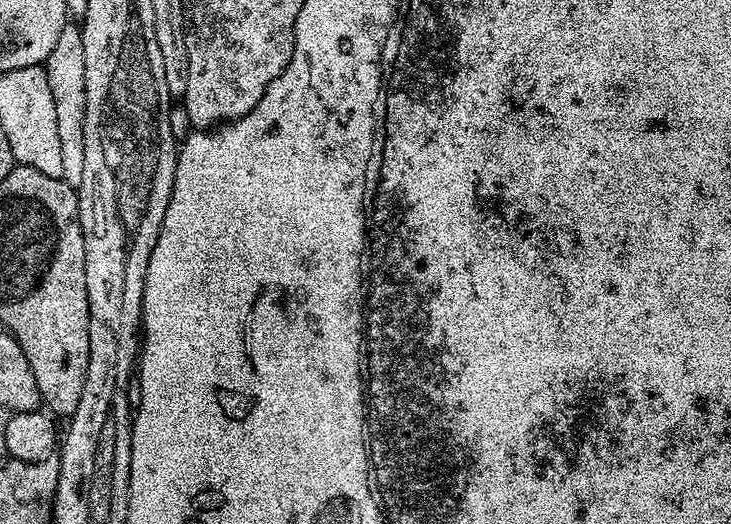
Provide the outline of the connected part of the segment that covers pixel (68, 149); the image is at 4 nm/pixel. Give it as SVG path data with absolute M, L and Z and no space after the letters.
M69 26L64 30L64 36L58 38L54 50L50 50L46 61L46 69L50 82L50 91L54 96L55 113L58 118L59 141L62 144L62 174L69 184L79 185L82 178L82 122L86 110L86 50L82 46L82 34L79 27Z

